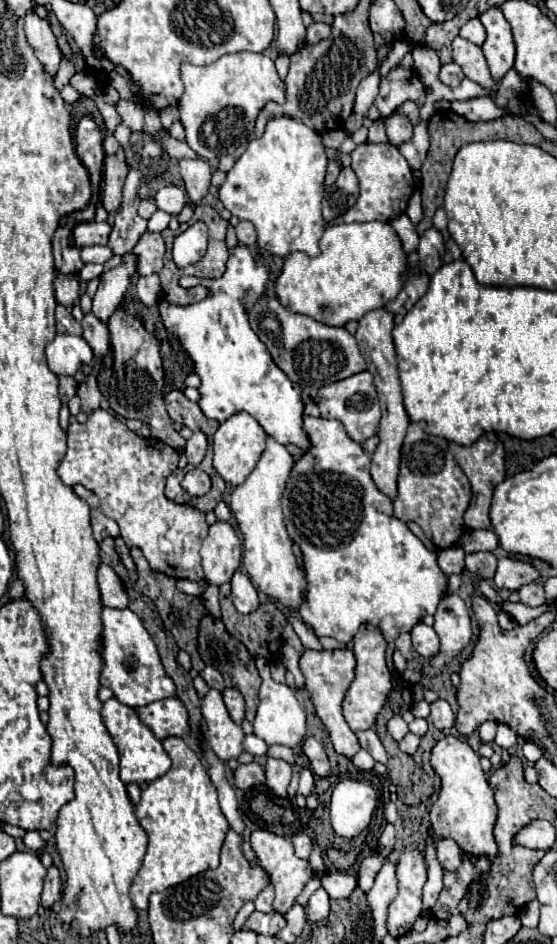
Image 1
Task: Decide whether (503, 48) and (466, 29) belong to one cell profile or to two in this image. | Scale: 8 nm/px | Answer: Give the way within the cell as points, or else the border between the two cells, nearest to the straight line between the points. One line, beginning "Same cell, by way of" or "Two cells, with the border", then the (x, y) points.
Two cells, with the border (479, 17), (479, 20), (483, 23), (484, 29), (486, 30), (486, 38), (485, 42), (483, 42), (482, 47)

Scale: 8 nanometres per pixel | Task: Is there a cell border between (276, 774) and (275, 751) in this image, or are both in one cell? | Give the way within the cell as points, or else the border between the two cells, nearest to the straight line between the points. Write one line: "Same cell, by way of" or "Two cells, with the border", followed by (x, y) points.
Two cells, with the border (268, 757), (272, 756), (273, 758), (283, 759), (285, 760), (285, 762), (288, 762), (294, 768)

